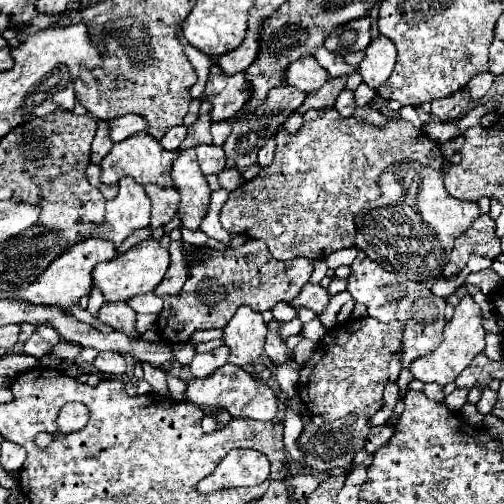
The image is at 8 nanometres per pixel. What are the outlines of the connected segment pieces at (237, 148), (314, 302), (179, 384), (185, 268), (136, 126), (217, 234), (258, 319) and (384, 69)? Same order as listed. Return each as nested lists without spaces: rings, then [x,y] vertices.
[[[279,85],[277,89],[269,91],[269,99],[265,99],[265,105],[259,105],[257,109],[253,109],[253,113],[237,115],[237,119],[233,121],[233,129],[223,145],[223,151],[227,157],[225,169],[235,167],[239,173],[243,173],[247,167],[255,165],[257,149],[261,149],[261,145],[265,145],[265,141],[269,141],[269,137],[273,137],[277,133],[277,129],[285,123],[285,119],[301,107],[305,97],[307,97],[307,93],[303,93],[303,91],[297,91],[287,85]]]
[[[307,283],[305,289],[301,289],[301,293],[293,301],[289,301],[289,305],[295,311],[307,307],[307,309],[313,309],[315,313],[321,313],[327,307],[327,303],[329,303],[327,289],[323,289],[321,285],[311,285],[311,283]]]
[[[155,365],[155,367],[165,371],[170,398],[173,399],[174,401],[179,402],[183,401],[186,384],[180,379],[171,375],[168,371],[164,369],[162,365]]]
[[[171,241],[169,253],[171,253],[171,267],[167,269],[163,281],[153,291],[159,297],[177,295],[189,277],[189,259],[185,257],[185,243],[183,241]]]
[[[127,115],[127,117],[117,117],[113,121],[109,121],[109,139],[113,143],[127,139],[129,135],[137,133],[137,131],[145,131],[147,123],[143,117],[139,115]]]
[[[215,191],[213,195],[211,195],[211,205],[209,205],[209,211],[205,215],[200,229],[207,235],[207,237],[211,237],[211,239],[219,239],[219,241],[223,241],[223,243],[229,243],[229,231],[225,231],[223,227],[221,227],[221,223],[219,223],[219,213],[221,213],[221,207],[225,205],[225,201],[227,201],[227,197],[223,195],[217,195],[219,191]]]
[[[239,307],[237,313],[223,329],[223,341],[231,349],[229,363],[245,367],[255,363],[263,355],[267,327],[259,311]]]
[[[377,35],[375,39],[371,39],[369,47],[365,49],[365,59],[359,65],[363,81],[373,89],[385,83],[395,67],[395,57],[397,49],[385,35]]]

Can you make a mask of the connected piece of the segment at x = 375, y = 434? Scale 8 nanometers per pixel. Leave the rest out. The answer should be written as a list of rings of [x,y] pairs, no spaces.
[[[383,425],[383,427],[373,427],[371,431],[369,431],[369,435],[365,437],[365,449],[369,451],[369,453],[375,453],[379,447],[383,447],[387,441],[389,441],[389,437],[393,435],[393,427],[389,427],[389,425]]]

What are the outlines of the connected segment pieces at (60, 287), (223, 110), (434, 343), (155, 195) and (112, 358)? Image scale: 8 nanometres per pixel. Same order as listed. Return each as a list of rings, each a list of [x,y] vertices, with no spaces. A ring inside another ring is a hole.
[[[85,239],[83,243],[77,243],[73,245],[69,251],[65,251],[61,257],[57,257],[49,267],[47,271],[39,277],[37,283],[33,285],[23,285],[19,289],[19,293],[12,297],[13,299],[25,299],[29,303],[35,303],[35,305],[59,305],[59,307],[65,307],[69,309],[79,321],[83,323],[91,323],[91,315],[79,307],[79,299],[83,295],[89,295],[91,289],[93,289],[93,269],[97,263],[103,263],[103,261],[111,261],[113,257],[117,255],[115,251],[115,245],[113,241],[103,241],[103,239]]]
[[[213,65],[203,99],[213,103],[213,121],[227,121],[243,109],[245,101],[249,101],[249,81],[245,81],[245,73],[225,75],[217,65]]]
[[[357,253],[351,263],[351,275],[347,277],[347,291],[357,303],[363,303],[369,311],[369,317],[379,321],[399,321],[405,327],[403,347],[401,347],[401,363],[409,367],[409,363],[421,355],[435,351],[443,341],[445,327],[445,299],[435,297],[425,283],[401,279],[397,273],[385,271],[381,265],[371,261],[365,253]]]
[[[145,185],[145,191],[151,199],[151,227],[163,227],[165,223],[169,223],[173,219],[173,215],[177,213],[177,189],[173,189],[173,185],[169,187],[161,187],[161,185]]]
[[[101,351],[93,361],[93,365],[101,373],[111,373],[111,375],[125,373],[125,359],[121,353],[115,353],[115,351]]]

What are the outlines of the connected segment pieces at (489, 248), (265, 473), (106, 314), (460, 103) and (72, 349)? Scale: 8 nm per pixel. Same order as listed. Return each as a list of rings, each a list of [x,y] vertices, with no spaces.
[[[481,215],[479,219],[475,219],[473,225],[467,229],[467,233],[463,233],[455,241],[451,261],[445,267],[443,275],[447,275],[447,277],[459,275],[471,253],[479,253],[489,259],[495,259],[497,255],[501,255],[499,239],[495,237],[495,221],[489,215]]]
[[[232,449],[211,473],[211,479],[203,479],[199,493],[215,493],[229,487],[253,487],[261,485],[270,474],[270,463],[265,455],[253,449]]]
[[[103,303],[99,309],[99,321],[105,325],[111,325],[115,331],[125,333],[131,341],[137,341],[141,335],[135,329],[135,311],[129,305],[109,305]]]
[[[465,87],[457,93],[453,93],[451,97],[433,101],[431,103],[431,113],[435,117],[439,117],[441,121],[455,121],[469,107],[469,103],[471,103],[471,97],[469,97],[469,89]]]
[[[61,340],[52,348],[50,353],[57,355],[60,359],[76,360],[80,356],[83,347],[77,344],[62,342],[66,341]]]

